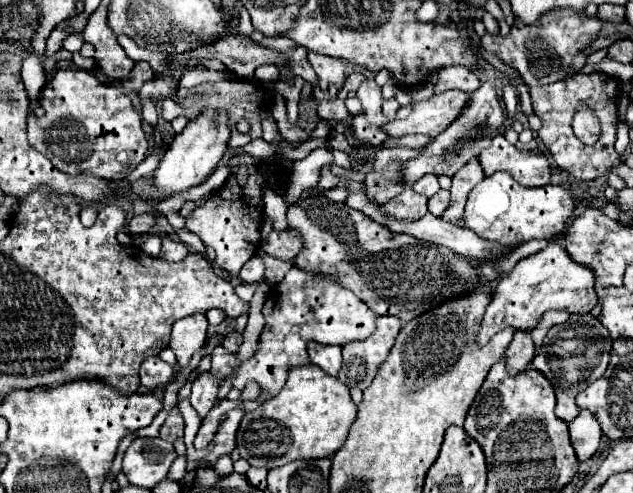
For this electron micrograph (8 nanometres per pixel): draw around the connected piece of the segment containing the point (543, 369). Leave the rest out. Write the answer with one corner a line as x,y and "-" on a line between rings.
591,314
571,316
565,324
553,326
549,330
531,366
539,370
541,374
545,374
545,378
551,382
555,396
557,396
555,414
559,418
569,422
571,418
575,418
575,414
579,414
575,396
579,394
579,390
585,390
591,382
603,376
609,364
609,352
611,352
611,336
605,330
605,326
599,322
599,318

